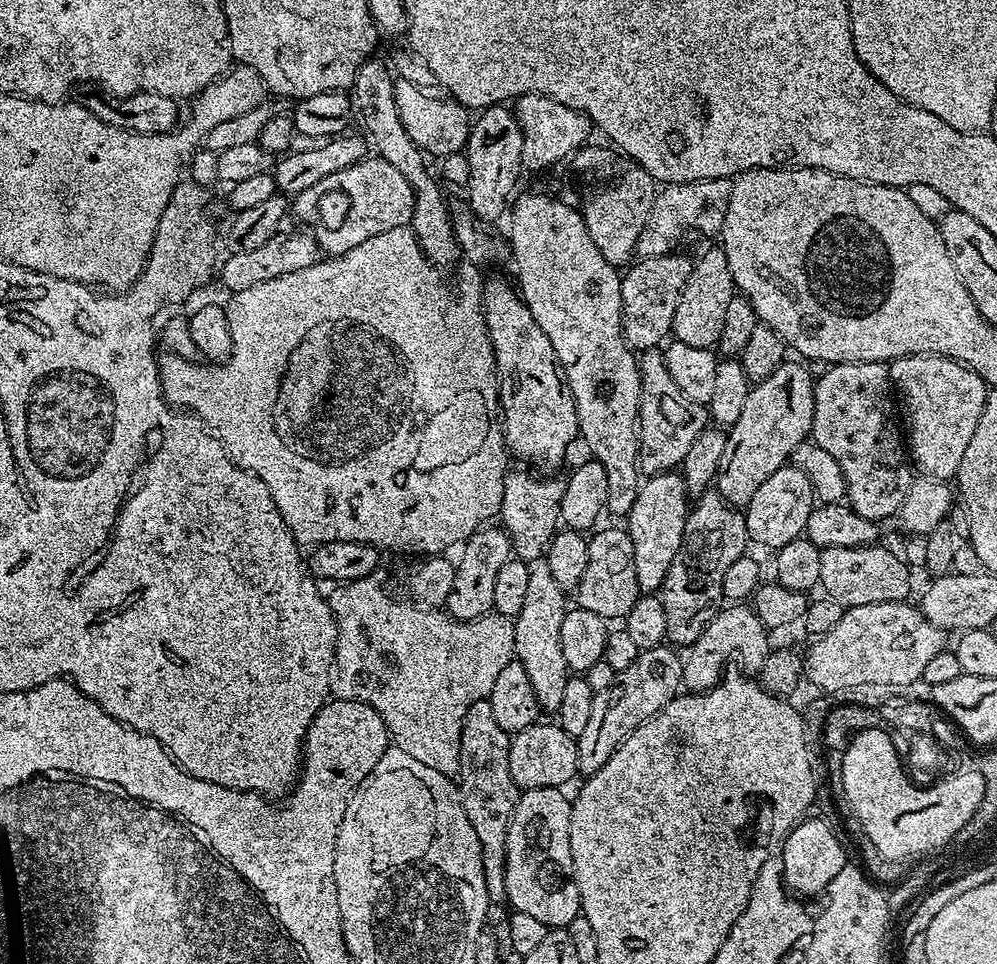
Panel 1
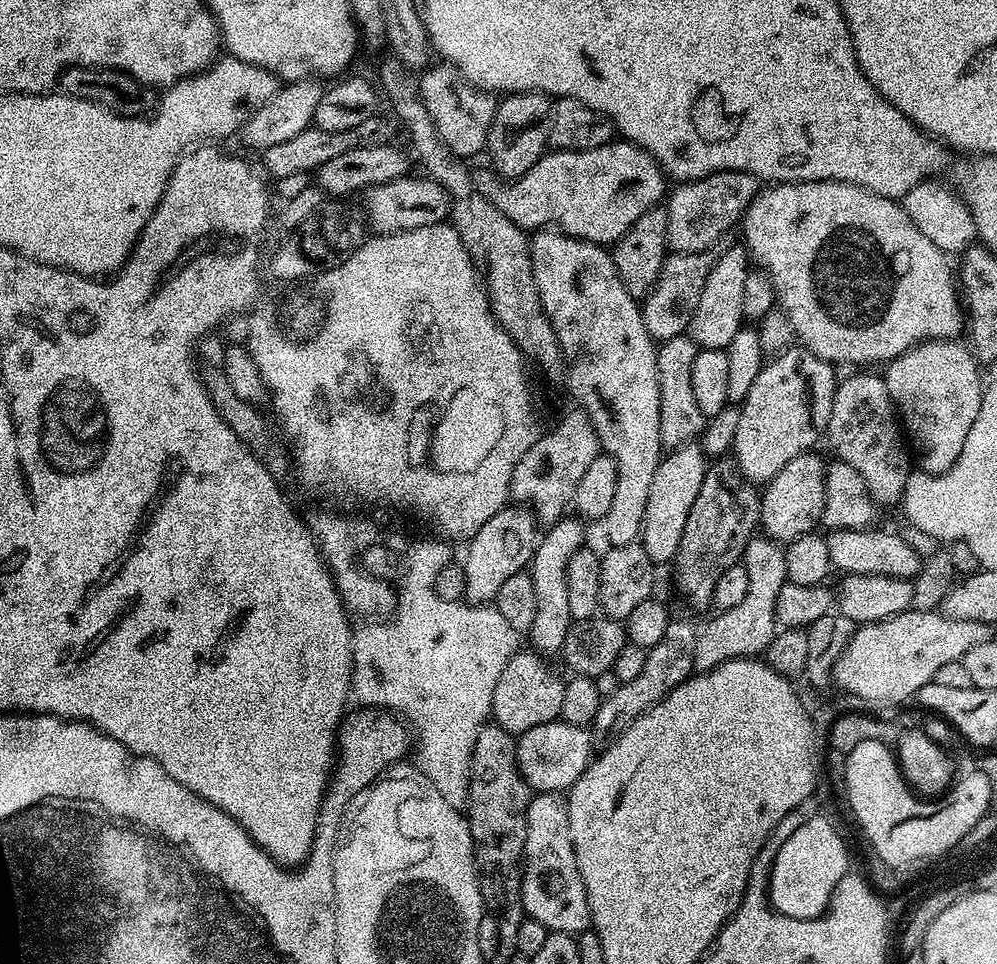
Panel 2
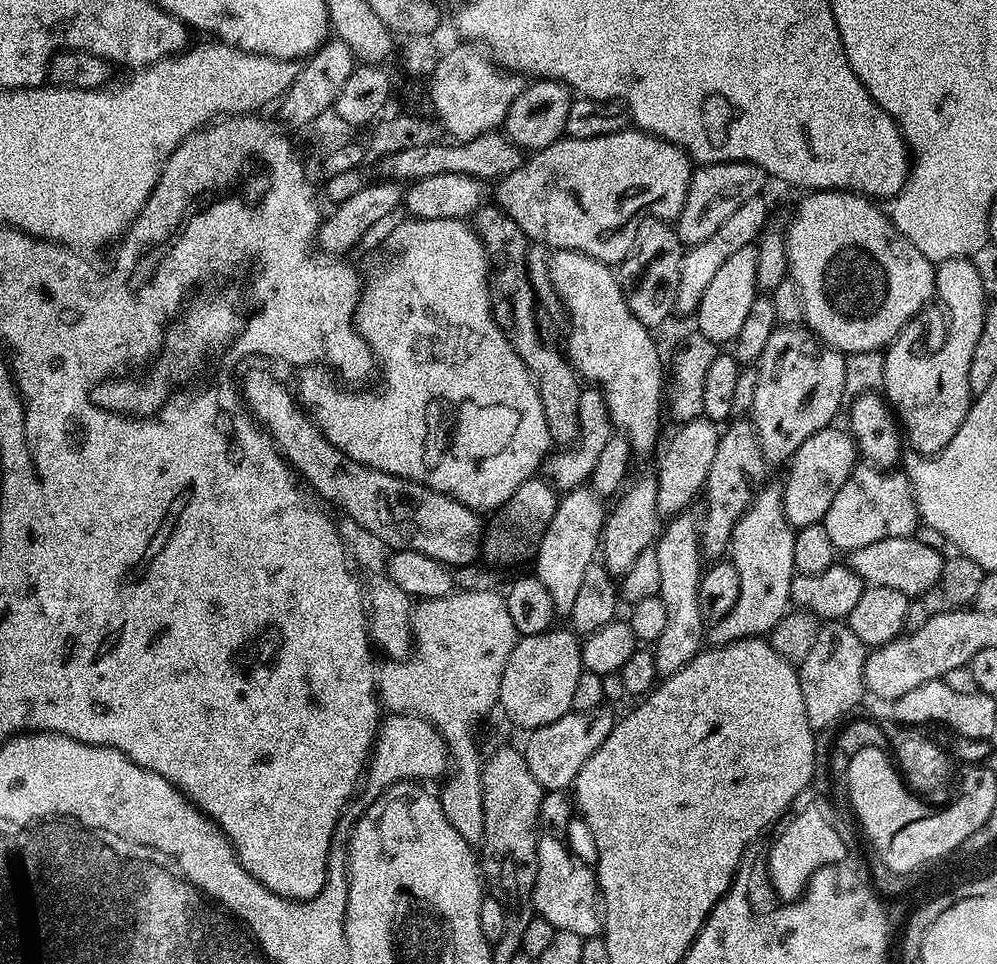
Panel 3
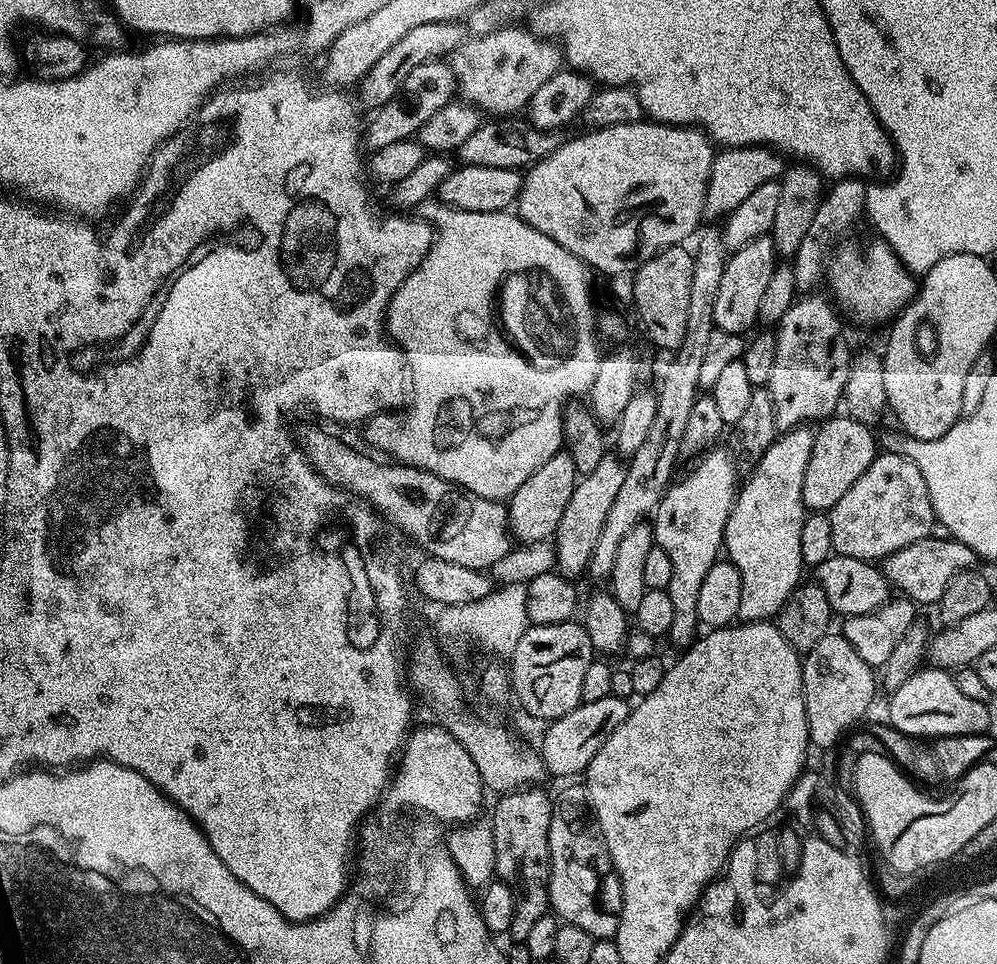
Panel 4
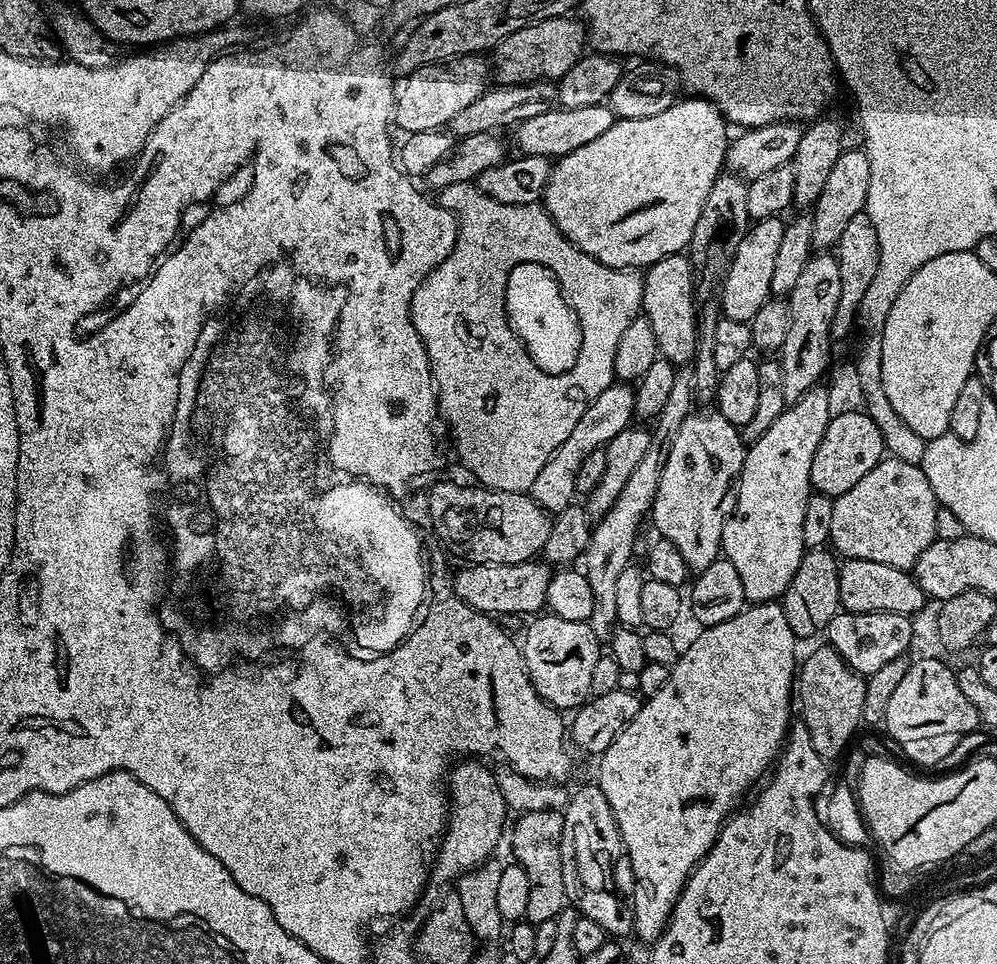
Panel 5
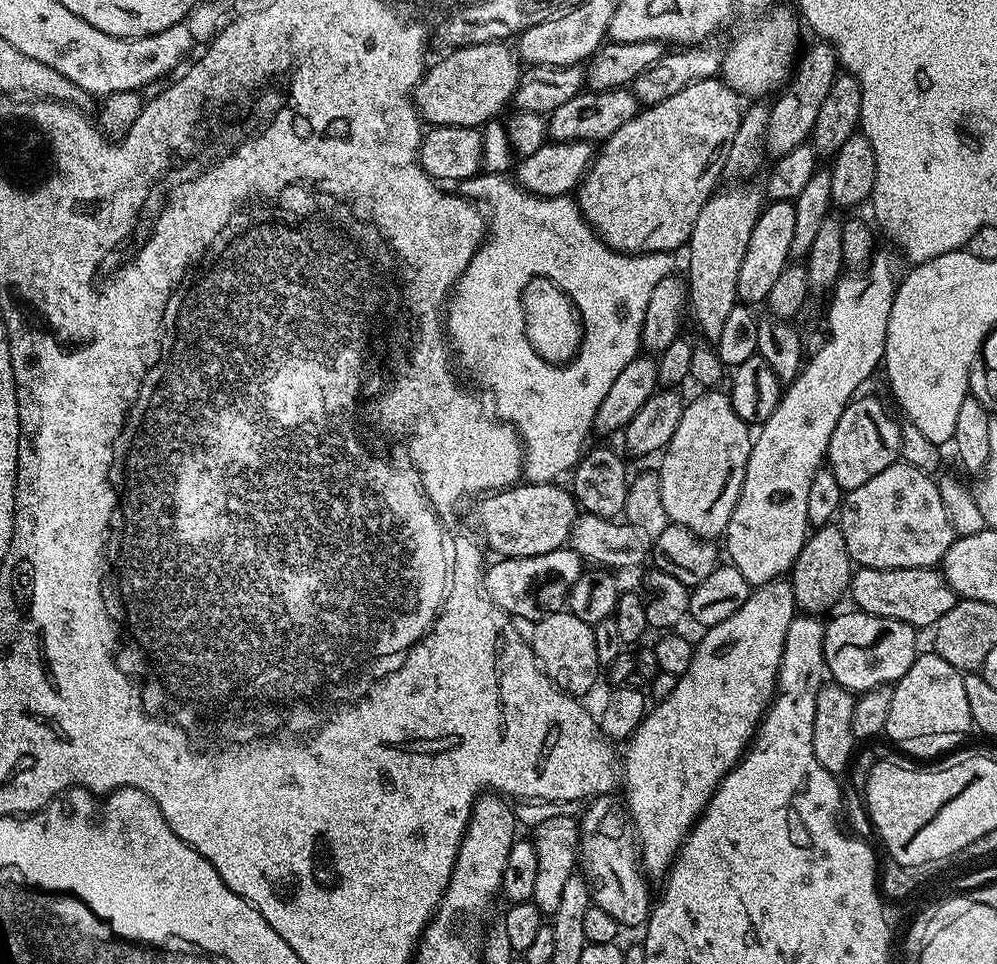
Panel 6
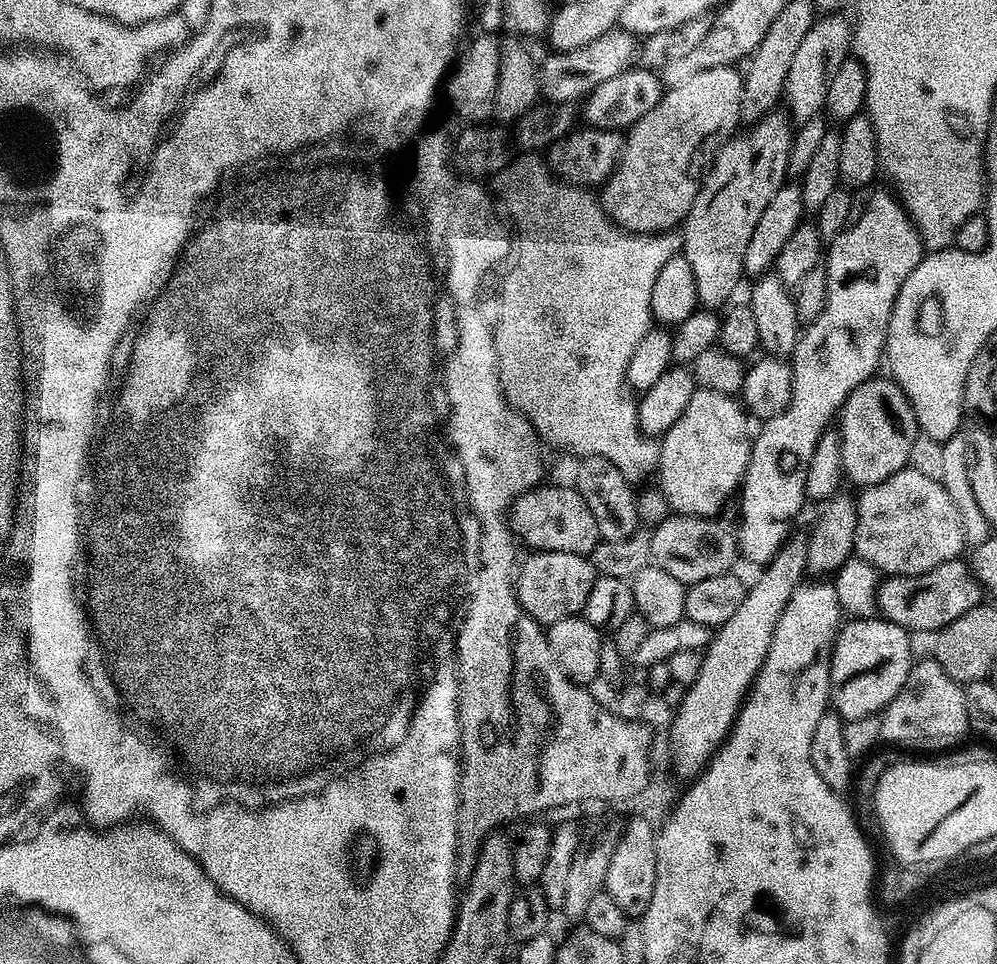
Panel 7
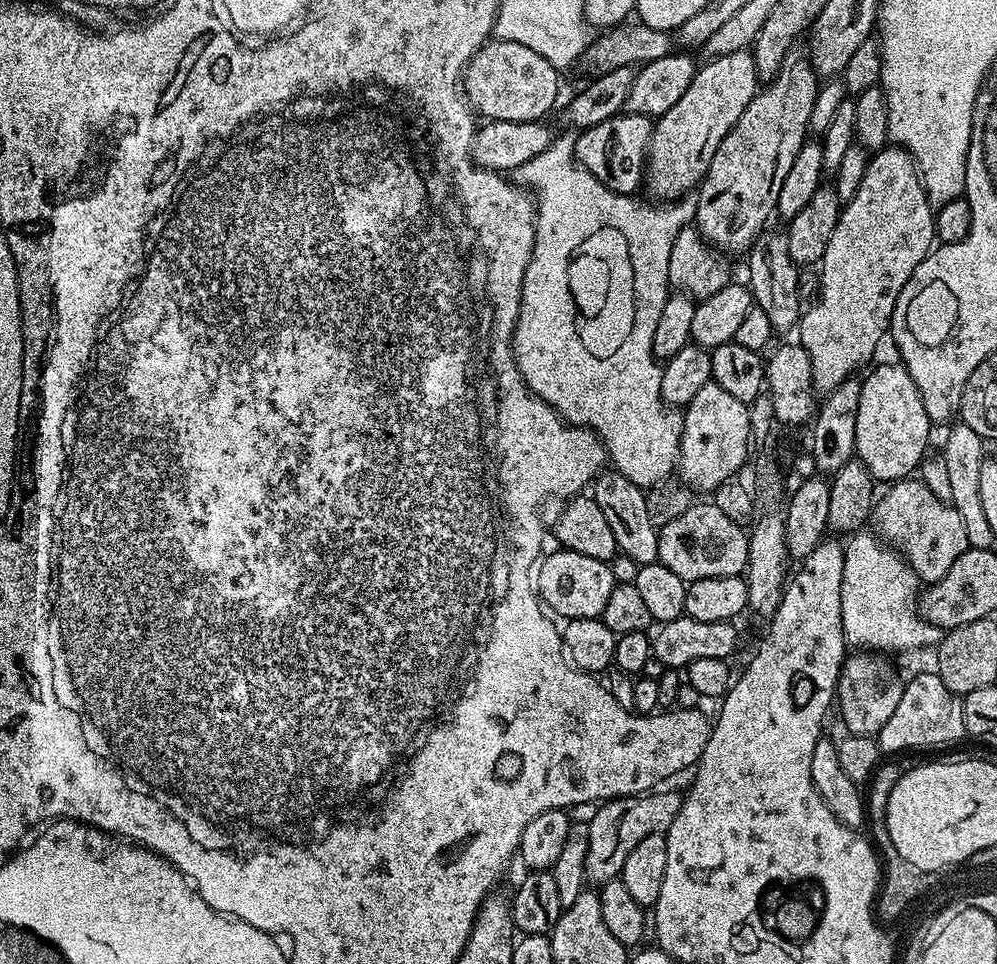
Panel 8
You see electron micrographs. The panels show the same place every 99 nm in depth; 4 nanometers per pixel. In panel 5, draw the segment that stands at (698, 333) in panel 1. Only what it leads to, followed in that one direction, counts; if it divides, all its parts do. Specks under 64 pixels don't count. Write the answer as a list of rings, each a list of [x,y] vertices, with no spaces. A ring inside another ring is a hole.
[[[767,216],[755,221],[748,231],[739,237],[736,249],[732,252],[732,265],[724,280],[724,290],[718,299],[718,308],[727,319],[734,322],[750,322],[758,310],[772,296],[770,277],[774,271],[778,250],[782,243],[785,221],[780,216]]]

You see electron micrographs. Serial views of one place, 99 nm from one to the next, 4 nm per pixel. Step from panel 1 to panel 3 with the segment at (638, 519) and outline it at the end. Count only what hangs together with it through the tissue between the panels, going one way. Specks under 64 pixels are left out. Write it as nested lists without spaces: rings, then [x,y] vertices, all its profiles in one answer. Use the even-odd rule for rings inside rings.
[[[697,416],[695,420],[685,420],[672,436],[672,441],[659,453],[660,469],[654,472],[658,482],[658,510],[661,517],[679,516],[681,512],[691,509],[692,499],[704,491],[704,483],[710,474],[714,462],[714,450],[718,450],[718,438],[721,429],[707,416]]]

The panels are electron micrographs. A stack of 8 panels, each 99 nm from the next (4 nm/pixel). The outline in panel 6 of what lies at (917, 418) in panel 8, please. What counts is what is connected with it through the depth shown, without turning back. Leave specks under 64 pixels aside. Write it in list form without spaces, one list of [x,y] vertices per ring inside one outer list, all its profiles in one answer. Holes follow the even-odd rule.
[[[863,396],[855,397],[846,410],[842,410],[842,418],[838,418],[838,426],[834,426],[834,434],[830,434],[826,467],[832,471],[834,478],[838,478],[838,486],[842,486],[845,490],[862,486],[862,482],[886,470],[886,466],[897,463],[900,455],[901,421],[895,420],[878,399]]]

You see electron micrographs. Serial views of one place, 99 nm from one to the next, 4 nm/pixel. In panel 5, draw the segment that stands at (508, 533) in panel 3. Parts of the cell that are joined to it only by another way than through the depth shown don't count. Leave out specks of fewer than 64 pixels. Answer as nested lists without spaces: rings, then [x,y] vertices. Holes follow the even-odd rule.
[[[614,382],[609,388],[602,390],[602,394],[598,394],[598,398],[590,402],[590,406],[586,406],[582,418],[578,418],[578,422],[574,425],[574,430],[570,430],[570,438],[566,438],[566,442],[562,442],[562,446],[554,450],[550,462],[546,462],[538,478],[534,478],[530,495],[540,508],[549,514],[557,514],[574,504],[578,496],[576,491],[578,470],[590,454],[603,449],[616,434],[621,434],[624,428],[633,423],[636,415],[635,401],[636,390],[631,383]]]

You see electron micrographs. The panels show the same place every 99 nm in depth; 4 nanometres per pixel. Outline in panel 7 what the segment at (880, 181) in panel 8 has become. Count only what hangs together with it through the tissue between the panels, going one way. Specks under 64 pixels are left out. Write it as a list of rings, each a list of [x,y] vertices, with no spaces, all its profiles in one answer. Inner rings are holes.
[[[891,191],[876,192],[868,200],[868,205],[864,208],[864,213],[857,215],[852,223],[845,228],[842,234],[838,234],[831,239],[830,245],[826,250],[826,268],[828,264],[828,301],[824,304],[824,309],[816,316],[816,321],[812,325],[803,329],[800,341],[796,347],[796,351],[790,357],[792,366],[792,398],[788,403],[788,408],[782,414],[778,414],[774,418],[763,421],[759,425],[760,433],[755,433],[752,442],[752,453],[750,454],[750,462],[748,469],[742,481],[742,491],[739,493],[738,501],[740,500],[740,528],[738,527],[738,552],[741,557],[744,556],[752,564],[760,564],[759,566],[767,566],[774,557],[778,554],[778,550],[785,542],[793,535],[792,523],[796,520],[796,515],[803,510],[804,504],[806,505],[806,497],[804,491],[806,490],[806,466],[810,462],[810,454],[814,454],[814,446],[818,446],[818,438],[822,438],[824,432],[829,431],[830,425],[828,424],[837,419],[838,413],[841,411],[843,404],[854,389],[866,383],[867,380],[875,377],[878,370],[876,367],[881,367],[882,357],[886,352],[886,345],[888,342],[888,323],[892,317],[892,307],[898,298],[898,290],[902,290],[902,282],[906,282],[906,278],[910,278],[917,266],[920,265],[921,260],[926,255],[924,241],[921,237],[916,225],[912,223],[912,218],[909,216],[908,211],[904,209],[904,205],[900,203],[899,199]]]

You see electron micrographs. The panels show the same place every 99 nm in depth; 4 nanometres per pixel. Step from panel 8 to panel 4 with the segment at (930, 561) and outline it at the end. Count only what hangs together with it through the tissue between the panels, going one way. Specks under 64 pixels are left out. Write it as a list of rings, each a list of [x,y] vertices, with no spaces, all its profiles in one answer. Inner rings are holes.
[[[886,451],[877,454],[866,474],[834,502],[827,515],[833,553],[873,562],[882,562],[890,554],[925,540],[934,521],[930,494],[921,471],[910,458]]]

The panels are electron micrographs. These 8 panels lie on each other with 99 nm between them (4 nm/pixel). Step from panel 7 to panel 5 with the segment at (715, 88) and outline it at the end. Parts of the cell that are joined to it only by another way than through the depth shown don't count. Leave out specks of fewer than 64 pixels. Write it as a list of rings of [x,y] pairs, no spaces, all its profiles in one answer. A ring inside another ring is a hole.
[[[703,98],[677,99],[675,104],[670,105],[662,114],[654,114],[654,118],[630,118],[629,120],[617,120],[606,134],[599,138],[593,138],[589,144],[579,150],[573,150],[571,154],[559,157],[552,165],[552,173],[546,182],[546,190],[542,197],[542,206],[550,214],[550,218],[562,230],[562,234],[571,244],[578,246],[590,258],[602,262],[608,268],[627,268],[629,270],[646,270],[654,262],[658,262],[667,256],[683,253],[691,245],[694,226],[698,226],[698,218],[702,214],[702,206],[706,206],[706,198],[710,198],[710,186],[725,171],[724,159],[728,153],[730,143],[730,125],[724,115],[716,107]]]

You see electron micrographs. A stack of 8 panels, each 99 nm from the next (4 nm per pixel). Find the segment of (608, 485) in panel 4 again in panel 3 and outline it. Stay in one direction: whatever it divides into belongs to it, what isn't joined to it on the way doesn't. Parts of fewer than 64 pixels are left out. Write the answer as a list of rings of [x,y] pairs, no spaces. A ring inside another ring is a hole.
[[[581,486],[567,491],[557,503],[554,517],[546,528],[539,549],[532,562],[534,575],[550,593],[557,615],[568,616],[578,598],[583,575],[595,561],[599,551],[599,538],[603,532],[606,508],[601,497],[589,487]]]

